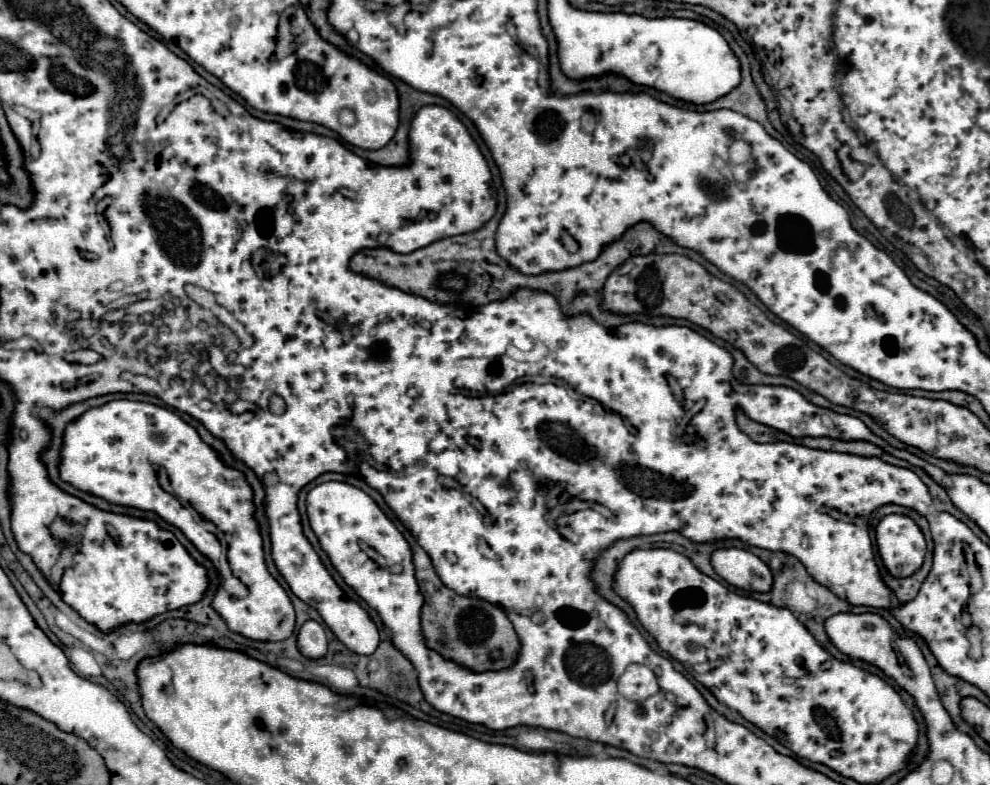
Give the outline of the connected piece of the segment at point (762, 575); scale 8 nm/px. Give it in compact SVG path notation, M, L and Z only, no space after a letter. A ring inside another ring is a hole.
M715 549L711 553L711 565L719 577L743 591L769 591L773 585L769 567L745 549Z

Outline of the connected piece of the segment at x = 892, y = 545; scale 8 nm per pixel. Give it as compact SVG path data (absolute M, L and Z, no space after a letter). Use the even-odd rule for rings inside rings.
M887 515L875 529L877 551L893 577L909 577L925 557L925 537L917 523L905 515Z

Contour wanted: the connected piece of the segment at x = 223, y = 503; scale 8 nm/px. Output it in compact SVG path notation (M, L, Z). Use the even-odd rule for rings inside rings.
M109 401L107 405L87 409L83 415L79 415L75 421L67 423L63 431L63 445L59 451L61 463L59 463L59 477L61 481L73 485L79 491L85 491L95 497L103 497L105 501L121 507L135 507L141 511L153 511L157 513L165 523L175 525L181 529L181 533L193 543L193 545L208 559L212 561L215 568L222 556L222 547L218 538L209 531L202 530L200 522L191 517L191 513L185 511L181 501L187 501L205 521L211 521L217 525L219 531L227 533L227 561L233 571L233 575L247 587L248 595L245 598L237 598L230 595L223 588L220 588L214 596L212 607L221 615L221 619L227 623L227 627L233 633L239 633L253 641L283 641L287 639L295 629L295 611L293 605L285 593L285 589L269 575L265 559L263 559L263 541L259 535L257 521L253 519L253 491L247 485L243 473L237 469L225 467L217 453L205 445L197 431L187 425L177 413L151 405L141 401ZM163 467L169 475L171 487L177 491L177 497L165 493L155 479L155 469Z

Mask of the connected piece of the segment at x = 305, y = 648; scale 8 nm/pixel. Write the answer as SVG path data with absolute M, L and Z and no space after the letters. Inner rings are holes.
M303 623L297 633L297 649L307 659L321 659L327 653L327 637L319 623Z

